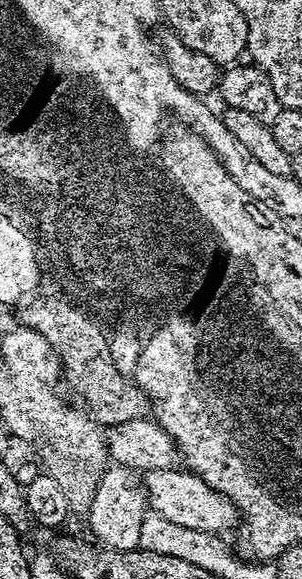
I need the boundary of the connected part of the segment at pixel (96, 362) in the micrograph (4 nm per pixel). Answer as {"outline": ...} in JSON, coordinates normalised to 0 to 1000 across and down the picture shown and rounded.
{"outline":[[[156,516],[79,541],[73,556],[162,589],[189,610],[215,661],[262,680],[258,694],[318,731],[364,741],[414,727],[483,724],[493,717],[487,680],[460,670],[444,653],[407,649],[374,630],[368,587],[358,573],[325,565],[318,553],[285,535],[232,530],[195,516]]]}

